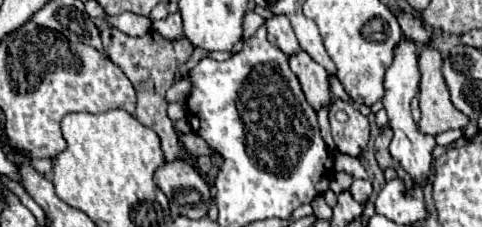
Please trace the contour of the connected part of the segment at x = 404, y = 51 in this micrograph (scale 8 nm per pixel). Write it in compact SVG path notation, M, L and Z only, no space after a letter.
M402 38L398 42L398 46L394 48L394 60L390 64L390 68L386 70L386 78L384 78L384 110L388 112L390 118L390 128L394 132L394 138L390 142L390 154L400 160L400 164L404 166L404 170L412 176L414 184L420 184L428 174L430 174L430 162L432 162L432 150L436 146L434 136L430 134L422 134L416 126L416 122L412 120L410 114L410 102L412 98L418 94L418 86L420 86L420 68L418 68L418 46L416 42Z

